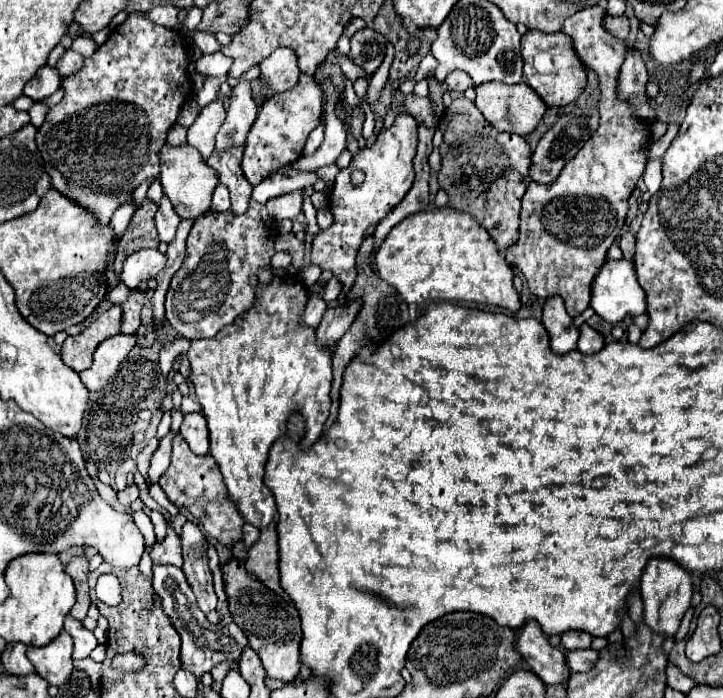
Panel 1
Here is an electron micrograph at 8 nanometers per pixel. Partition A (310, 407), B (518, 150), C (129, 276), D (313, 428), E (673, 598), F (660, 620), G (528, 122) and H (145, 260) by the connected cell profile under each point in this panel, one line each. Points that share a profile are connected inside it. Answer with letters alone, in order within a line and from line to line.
A D
B
C H
E F
G

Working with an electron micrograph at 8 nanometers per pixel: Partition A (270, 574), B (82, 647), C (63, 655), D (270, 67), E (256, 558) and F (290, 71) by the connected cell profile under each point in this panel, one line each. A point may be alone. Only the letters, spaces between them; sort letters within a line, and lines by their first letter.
A E
B
C
D F

